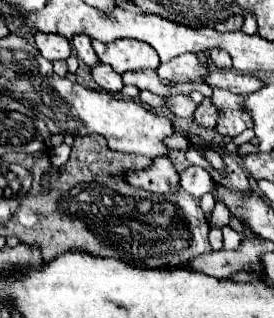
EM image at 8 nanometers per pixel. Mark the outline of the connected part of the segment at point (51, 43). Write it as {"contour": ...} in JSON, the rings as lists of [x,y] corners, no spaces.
{"contour":[[[36,34],[36,48],[46,60],[66,60],[70,56],[70,42],[64,36],[50,36],[50,34]]]}

